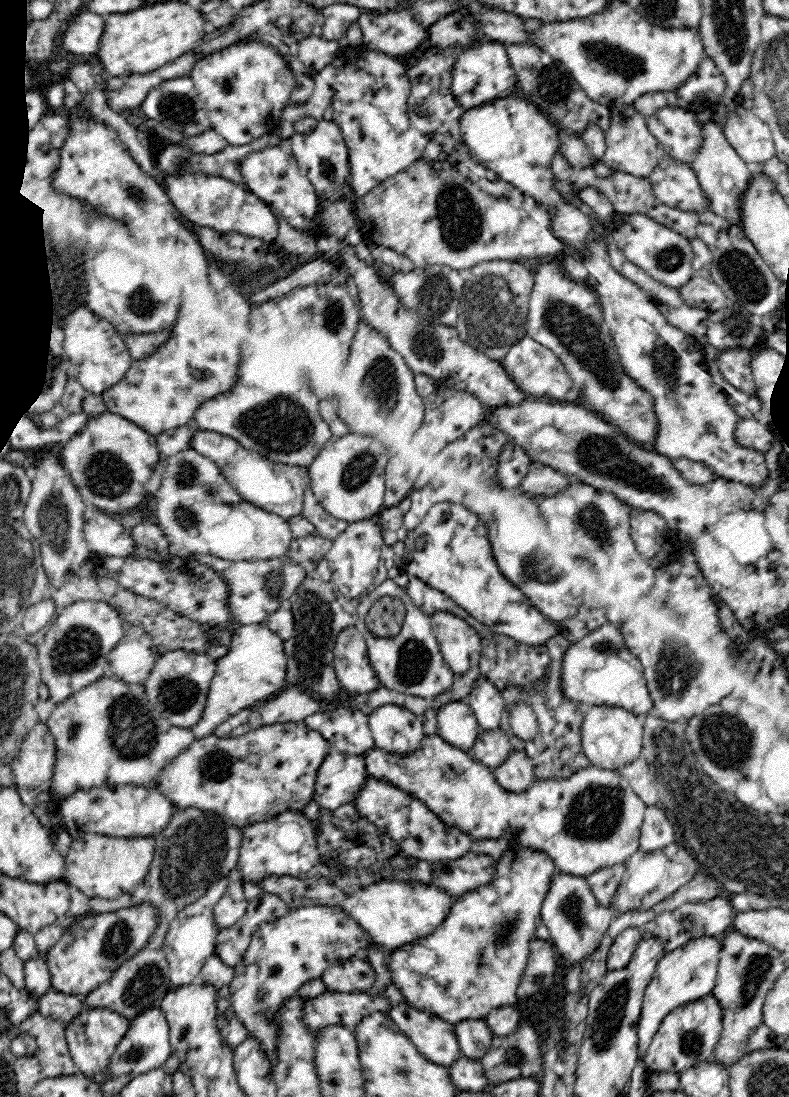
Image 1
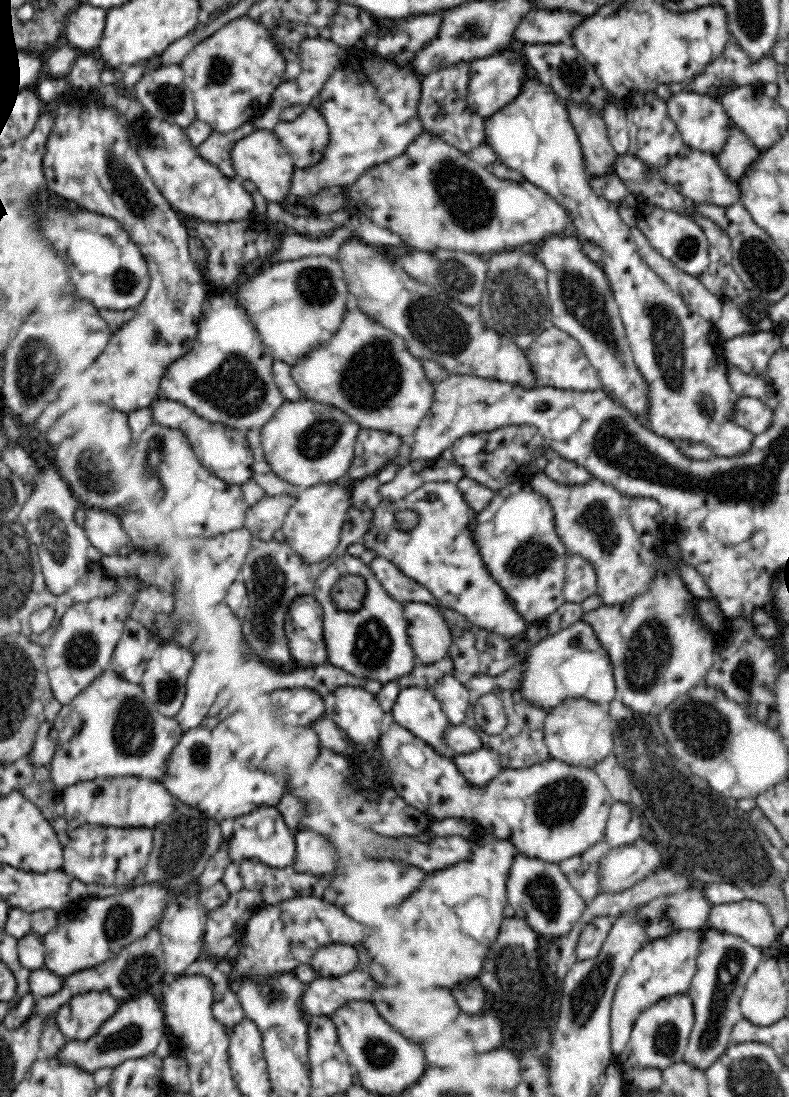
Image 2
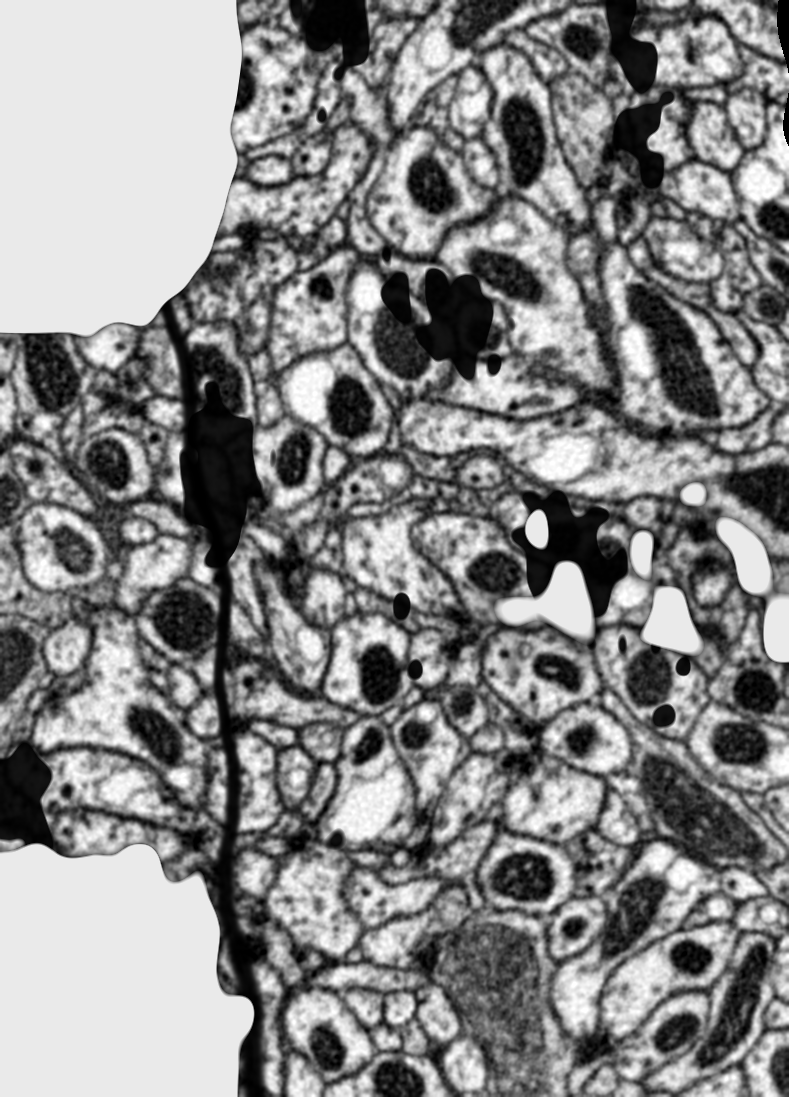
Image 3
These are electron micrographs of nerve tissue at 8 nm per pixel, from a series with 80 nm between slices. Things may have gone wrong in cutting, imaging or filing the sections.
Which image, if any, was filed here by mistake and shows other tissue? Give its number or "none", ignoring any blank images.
none

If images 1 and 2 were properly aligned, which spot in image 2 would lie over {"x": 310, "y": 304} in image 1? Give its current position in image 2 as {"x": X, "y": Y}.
{"x": 288, "y": 277}

